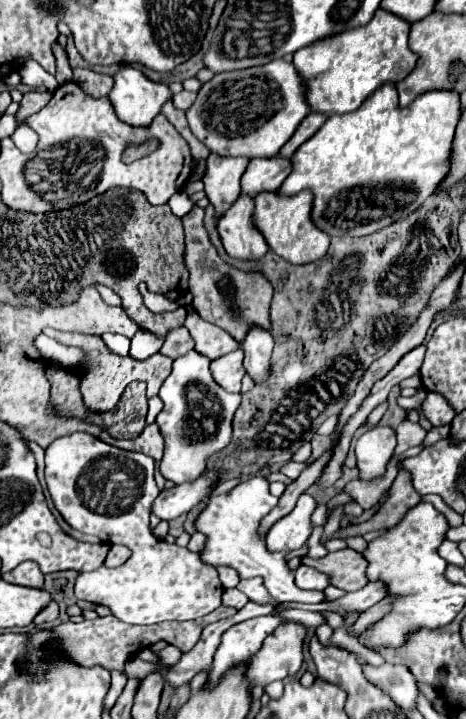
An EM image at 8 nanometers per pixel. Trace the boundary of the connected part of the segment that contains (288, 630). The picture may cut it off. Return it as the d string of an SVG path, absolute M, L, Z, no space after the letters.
M284 620L276 632L272 632L256 656L250 660L248 678L252 684L270 684L274 680L292 678L304 660L304 640L308 628L298 622Z

